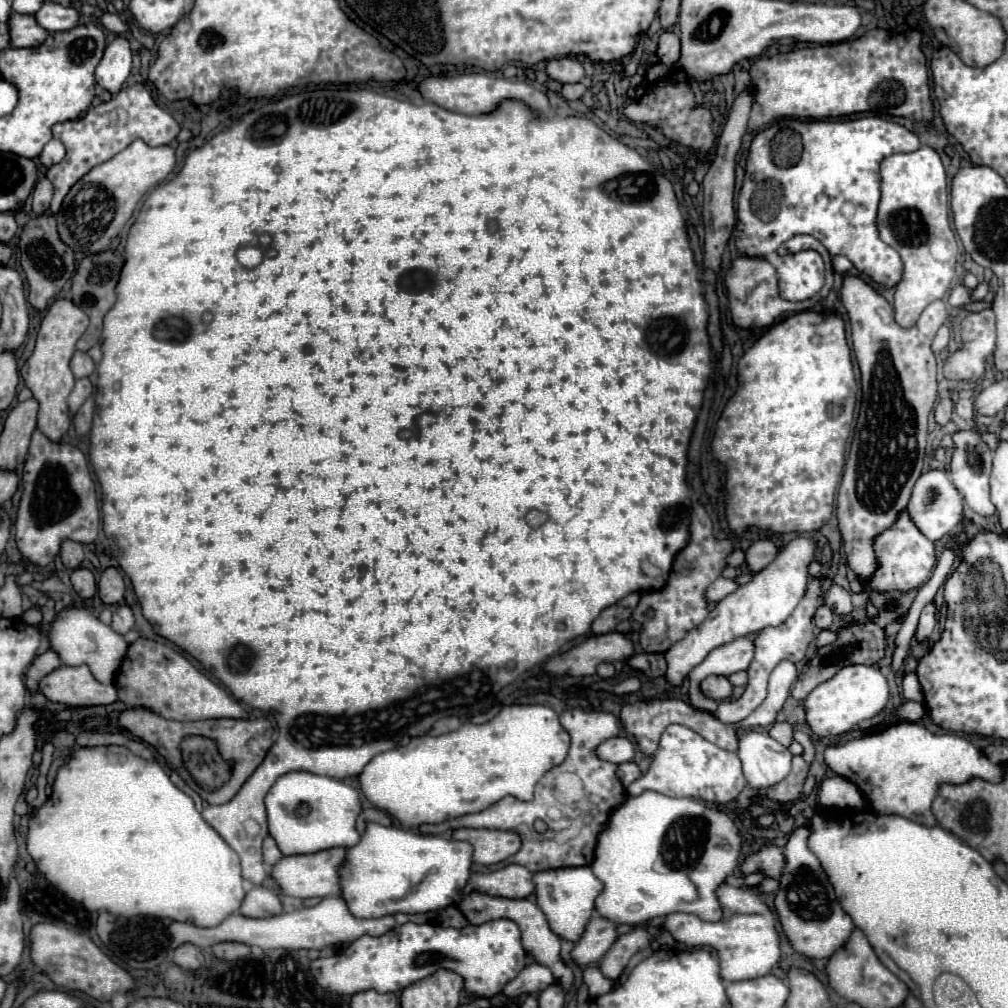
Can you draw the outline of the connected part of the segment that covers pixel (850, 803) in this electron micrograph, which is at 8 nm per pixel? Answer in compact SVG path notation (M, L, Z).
M833 775L819 785L819 803L825 809L847 809L847 807L867 807L863 793L847 779Z

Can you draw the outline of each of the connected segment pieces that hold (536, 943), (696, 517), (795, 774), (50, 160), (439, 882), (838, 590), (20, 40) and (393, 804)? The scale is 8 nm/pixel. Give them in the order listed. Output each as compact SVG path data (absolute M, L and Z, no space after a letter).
M471 891L467 895L463 895L459 901L457 901L457 907L461 909L461 913L467 917L467 921L471 925L481 925L485 921L491 921L491 919L511 919L519 925L521 933L523 933L523 947L535 957L537 963L549 967L553 971L553 977L555 981L565 989L569 991L571 985L573 985L573 971L561 961L559 957L559 947L561 947L561 939L549 929L547 925L547 919L543 915L543 911L531 903L529 899L505 899L505 897L495 897L495 895L487 895L487 893L481 893L481 891Z
M693 503L689 531L689 543L675 557L667 585L659 591L643 593L639 605L633 611L633 619L637 619L643 627L641 645L647 653L665 653L673 643L683 639L687 631L695 629L709 615L709 601L705 591L717 577L721 577L723 569L727 567L725 559L733 553L731 539L721 541L713 535L713 523L701 503Z
M795 755L793 757L793 769L791 769L791 773L787 775L785 781L769 787L767 789L767 797L771 801L777 801L777 803L797 801L801 797L801 791L803 791L803 783L805 783L807 773L809 773L809 763L805 763L803 757Z
M51 139L45 147L43 147L43 151L41 151L41 155L39 155L39 161L49 169L51 165L55 165L55 163L61 163L65 159L65 147L63 147L63 143L59 141L59 139Z
M369 823L361 841L347 849L347 863L341 867L343 899L347 899L349 911L359 917L383 917L395 913L427 913L453 905L471 877L473 847L467 841L455 841L441 835L421 835L403 827L383 827Z
M833 585L827 595L825 595L825 605L831 607L831 611L835 615L847 617L853 611L853 603L851 603L851 593L839 585Z
M13 13L9 19L9 27L11 27L11 47L39 47L49 37L49 31L39 27L33 15Z
M507 705L483 725L465 723L447 735L415 737L409 745L385 751L371 759L359 775L365 797L379 809L391 813L401 825L417 827L423 823L443 823L469 813L479 813L499 799L513 795L521 801L533 799L537 781L553 767L563 763L569 739L559 723L559 715L545 705Z

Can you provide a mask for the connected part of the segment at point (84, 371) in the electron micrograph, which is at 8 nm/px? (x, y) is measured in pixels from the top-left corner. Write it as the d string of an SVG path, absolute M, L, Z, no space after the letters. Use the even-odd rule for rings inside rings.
M75 351L73 359L71 359L71 371L73 371L73 375L77 379L79 377L89 377L95 371L95 363L93 363L93 359L87 353Z

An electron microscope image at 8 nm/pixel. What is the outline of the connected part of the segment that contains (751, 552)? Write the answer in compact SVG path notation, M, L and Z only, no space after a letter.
M759 539L747 549L747 565L753 573L757 573L763 567L767 567L767 563L771 563L771 559L775 559L777 553L779 549L771 539Z

